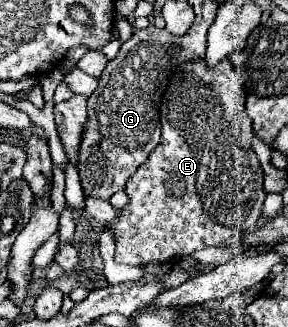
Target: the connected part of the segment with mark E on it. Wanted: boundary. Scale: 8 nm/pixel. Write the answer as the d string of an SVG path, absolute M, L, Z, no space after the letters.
M224 58L216 70L208 70L204 60L184 64L176 70L160 106L162 142L126 182L124 190L130 204L110 226L116 236L116 262L130 266L140 266L148 260L172 262L174 258L190 256L206 246L224 246L234 240L238 242L244 234L256 228L262 202L266 198L262 186L264 170L252 150L252 120L248 118L244 104L246 92L230 58Z

